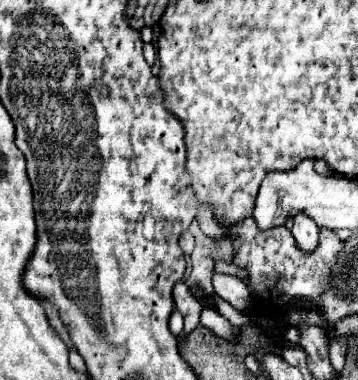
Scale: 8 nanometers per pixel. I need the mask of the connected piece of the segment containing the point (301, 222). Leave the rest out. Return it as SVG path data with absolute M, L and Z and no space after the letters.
M296 216L292 226L292 236L296 240L296 246L304 254L312 254L318 246L318 226L306 216Z

